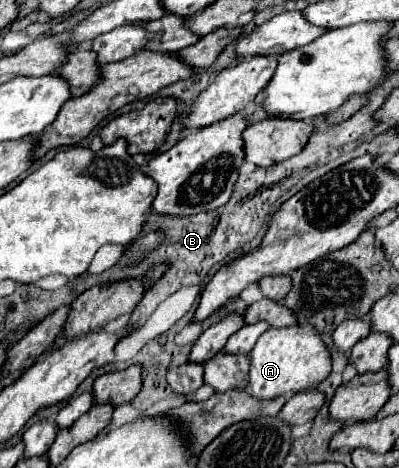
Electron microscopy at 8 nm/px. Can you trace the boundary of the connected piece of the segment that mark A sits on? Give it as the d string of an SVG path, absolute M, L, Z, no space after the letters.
M298 325L290 329L268 329L250 353L250 381L246 391L260 401L272 401L282 395L288 399L294 393L314 389L328 377L330 367L330 353L314 329L302 329Z

